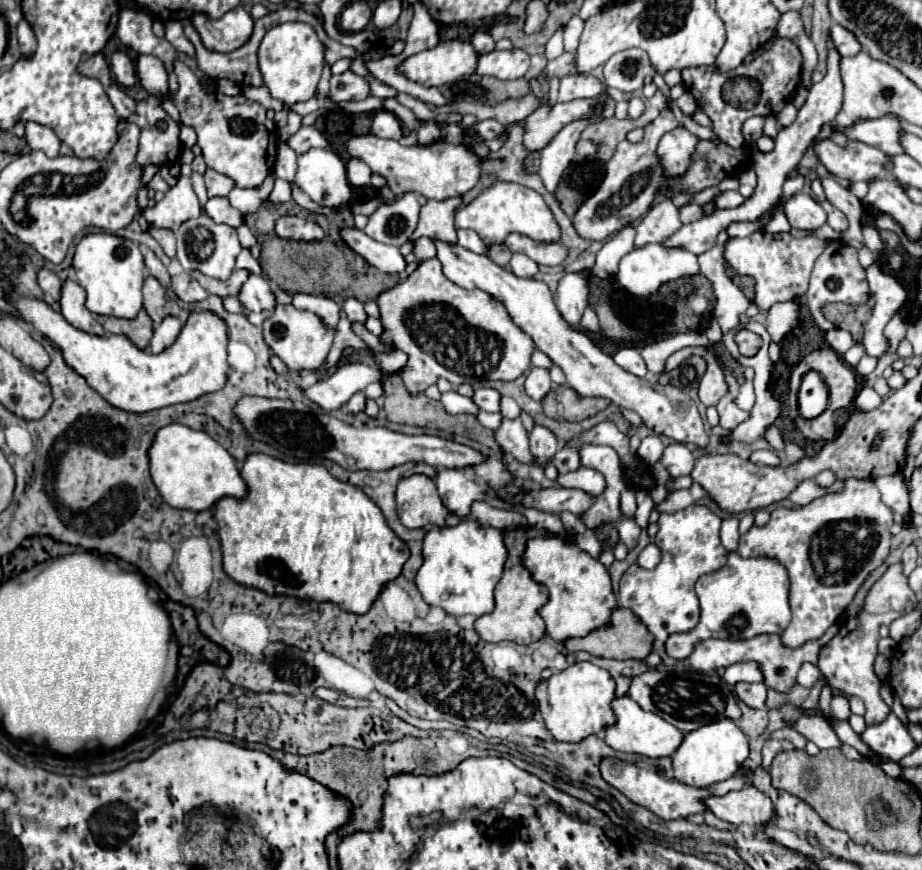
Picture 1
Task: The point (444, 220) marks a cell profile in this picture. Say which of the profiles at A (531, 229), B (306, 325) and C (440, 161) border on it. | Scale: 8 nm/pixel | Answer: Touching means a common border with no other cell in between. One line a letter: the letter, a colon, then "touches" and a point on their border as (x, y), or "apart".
A: touches (454, 215)
B: apart
C: touches (444, 198)

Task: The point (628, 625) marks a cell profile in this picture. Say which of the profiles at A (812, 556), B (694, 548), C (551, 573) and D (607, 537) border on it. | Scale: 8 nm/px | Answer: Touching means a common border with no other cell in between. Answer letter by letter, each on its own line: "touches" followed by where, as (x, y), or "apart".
A: apart
B: touches (641, 623)
C: touches (594, 629)
D: apart

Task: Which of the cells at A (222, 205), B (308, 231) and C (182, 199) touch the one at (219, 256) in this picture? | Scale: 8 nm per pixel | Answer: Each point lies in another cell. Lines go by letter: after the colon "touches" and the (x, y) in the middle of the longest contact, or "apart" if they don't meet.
A: touches (219, 223)
B: apart
C: touches (187, 220)

